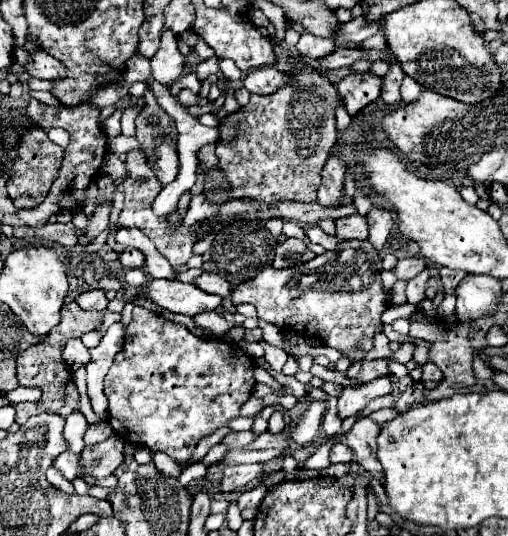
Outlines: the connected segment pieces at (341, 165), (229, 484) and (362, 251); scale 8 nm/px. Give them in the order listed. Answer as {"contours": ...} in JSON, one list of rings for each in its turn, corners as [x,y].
{"contours":[[[[330,157],[326,165],[322,167],[322,183],[318,189],[318,203],[336,207],[340,199],[340,191],[344,187],[344,173],[346,173],[346,163],[338,157]]],[[[262,463],[248,467],[228,467],[224,469],[224,477],[220,481],[220,493],[232,493],[246,487],[250,481],[258,479],[262,473]]],[[[348,239],[348,241],[340,241],[336,249],[324,251],[322,255],[316,255],[308,263],[288,267],[288,269],[266,267],[264,271],[260,271],[260,275],[250,279],[248,283],[240,283],[240,287],[234,289],[232,299],[236,305],[238,303],[252,303],[264,321],[276,325],[282,331],[288,329],[288,331],[294,331],[302,337],[318,335],[318,339],[326,341],[328,347],[346,353],[350,357],[350,361],[356,363],[356,361],[366,359],[366,351],[358,349],[360,341],[364,337],[374,339],[374,335],[382,331],[380,317],[386,311],[390,299],[388,299],[388,293],[384,291],[380,273],[382,273],[382,255],[372,247],[372,243]]]]}

